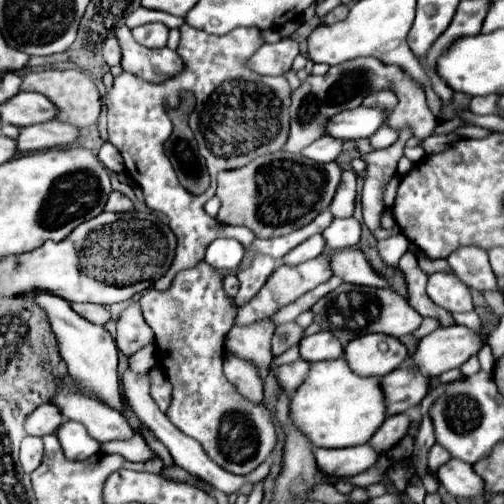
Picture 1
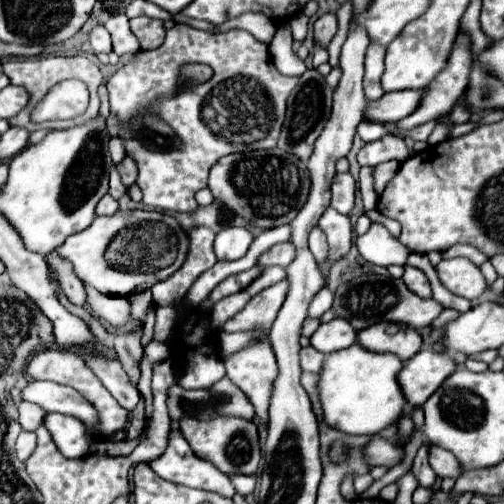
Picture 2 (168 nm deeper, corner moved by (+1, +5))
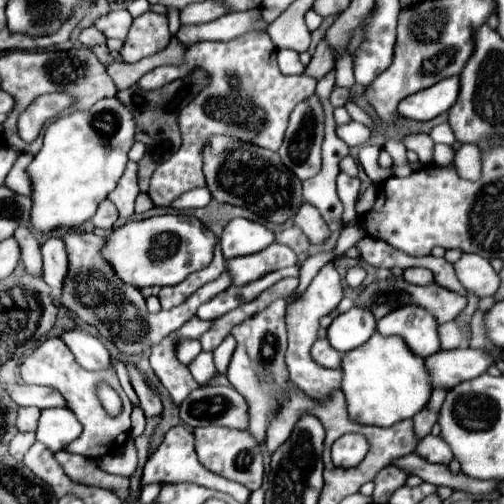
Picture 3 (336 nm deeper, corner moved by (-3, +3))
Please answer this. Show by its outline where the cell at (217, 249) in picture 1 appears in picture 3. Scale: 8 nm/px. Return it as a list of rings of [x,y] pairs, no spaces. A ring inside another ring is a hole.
[[[232,219],[222,233],[220,245],[226,259],[252,255],[274,243],[274,235],[260,223],[248,219]]]

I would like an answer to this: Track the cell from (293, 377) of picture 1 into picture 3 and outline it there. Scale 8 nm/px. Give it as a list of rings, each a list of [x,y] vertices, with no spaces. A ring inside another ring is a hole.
[[[318,339],[318,341],[312,345],[310,353],[312,353],[312,359],[314,359],[318,365],[326,367],[326,369],[338,369],[338,367],[340,367],[342,357],[340,357],[338,351],[334,351],[334,349],[328,345],[326,339]]]

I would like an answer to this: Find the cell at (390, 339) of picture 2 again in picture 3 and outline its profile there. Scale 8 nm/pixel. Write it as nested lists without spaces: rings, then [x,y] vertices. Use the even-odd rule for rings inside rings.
[[[422,307],[396,309],[376,323],[376,331],[380,335],[402,337],[410,351],[420,357],[434,355],[440,349],[436,327],[438,325],[432,315]]]

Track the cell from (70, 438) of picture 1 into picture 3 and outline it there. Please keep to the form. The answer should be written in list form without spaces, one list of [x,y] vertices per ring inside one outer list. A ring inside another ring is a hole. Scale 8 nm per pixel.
[[[42,409],[36,439],[44,443],[50,451],[62,451],[70,445],[70,441],[78,439],[82,433],[82,425],[74,417],[70,409]]]

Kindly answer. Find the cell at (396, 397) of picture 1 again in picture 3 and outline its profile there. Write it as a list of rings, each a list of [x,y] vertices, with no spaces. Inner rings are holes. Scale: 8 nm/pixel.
[[[460,347],[454,351],[438,351],[426,359],[430,385],[434,389],[452,389],[454,385],[474,379],[494,363],[494,357],[486,351],[472,347]]]

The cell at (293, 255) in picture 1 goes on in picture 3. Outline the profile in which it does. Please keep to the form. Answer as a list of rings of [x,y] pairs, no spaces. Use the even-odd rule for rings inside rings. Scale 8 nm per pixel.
[[[272,243],[270,247],[266,247],[254,255],[228,259],[226,265],[232,275],[232,285],[244,285],[244,283],[264,277],[270,271],[296,265],[296,253],[286,245]]]

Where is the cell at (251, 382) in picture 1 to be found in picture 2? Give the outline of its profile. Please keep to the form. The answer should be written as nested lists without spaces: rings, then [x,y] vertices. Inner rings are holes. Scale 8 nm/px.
[[[228,377],[218,381],[210,391],[186,391],[180,385],[170,387],[168,409],[174,421],[186,415],[196,419],[212,419],[216,415],[240,417],[248,421],[254,419],[254,407]]]

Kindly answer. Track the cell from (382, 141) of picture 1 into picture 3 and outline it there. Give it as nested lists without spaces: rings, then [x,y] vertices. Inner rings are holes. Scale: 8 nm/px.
[[[348,123],[336,129],[336,135],[348,145],[348,147],[356,147],[356,145],[364,145],[370,139],[370,129],[364,127],[362,123]]]

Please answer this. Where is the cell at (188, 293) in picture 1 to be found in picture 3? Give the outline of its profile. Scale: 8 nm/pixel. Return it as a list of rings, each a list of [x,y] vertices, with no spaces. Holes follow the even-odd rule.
[[[198,427],[194,429],[194,439],[196,439],[196,453],[200,463],[226,477],[232,481],[238,481],[242,485],[246,485],[250,491],[258,489],[262,485],[264,479],[264,465],[262,465],[262,451],[258,441],[254,441],[254,437],[250,437],[250,433],[240,431],[240,429],[222,429],[222,427]]]

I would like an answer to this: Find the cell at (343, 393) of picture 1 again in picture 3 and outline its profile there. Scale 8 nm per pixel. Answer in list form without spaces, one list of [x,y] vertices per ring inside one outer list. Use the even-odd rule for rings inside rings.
[[[374,333],[362,347],[342,355],[342,393],[346,397],[348,417],[358,425],[390,427],[398,421],[412,419],[424,409],[432,387],[428,383],[424,359],[414,355],[398,337]]]

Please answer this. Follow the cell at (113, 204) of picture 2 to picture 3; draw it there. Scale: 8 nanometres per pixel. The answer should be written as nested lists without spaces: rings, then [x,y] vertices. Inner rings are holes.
[[[104,199],[96,211],[96,215],[92,217],[92,223],[100,229],[110,231],[114,227],[114,223],[118,221],[118,209],[110,199]]]

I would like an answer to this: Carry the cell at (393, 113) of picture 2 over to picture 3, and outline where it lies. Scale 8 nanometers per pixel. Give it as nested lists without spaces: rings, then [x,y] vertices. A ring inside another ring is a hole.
[[[448,77],[436,85],[422,89],[398,103],[398,115],[414,121],[430,121],[448,111],[458,97],[458,77]]]

